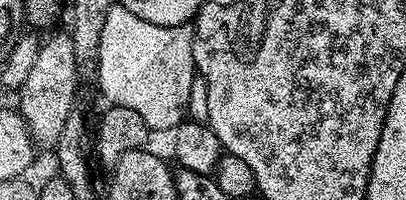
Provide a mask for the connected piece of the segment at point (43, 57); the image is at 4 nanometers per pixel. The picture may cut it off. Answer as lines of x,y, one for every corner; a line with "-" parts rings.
71,32
55,33
48,35
53,35
53,37
43,38
38,51
38,59
34,59
34,67
30,67
30,75
26,75
26,83
22,83
18,90
18,96
20,96
18,111
23,115
25,123
28,124
32,144
39,148
41,145
48,151
55,150
58,139
62,135
62,127
66,124
66,118
74,112
75,105
72,104
76,101
76,81
78,82
76,60
74,59
74,39

